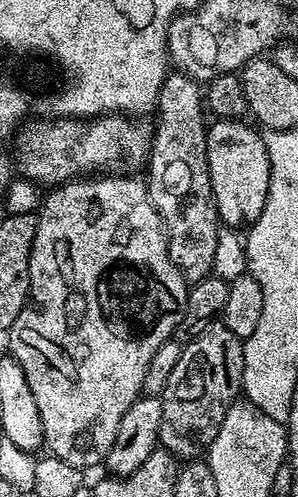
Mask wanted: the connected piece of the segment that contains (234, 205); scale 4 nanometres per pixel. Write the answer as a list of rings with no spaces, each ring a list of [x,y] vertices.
[[[222,119],[215,123],[207,133],[209,174],[216,199],[216,214],[229,229],[244,230],[260,217],[262,206],[266,206],[271,178],[270,158],[267,157],[263,135],[251,123]]]

